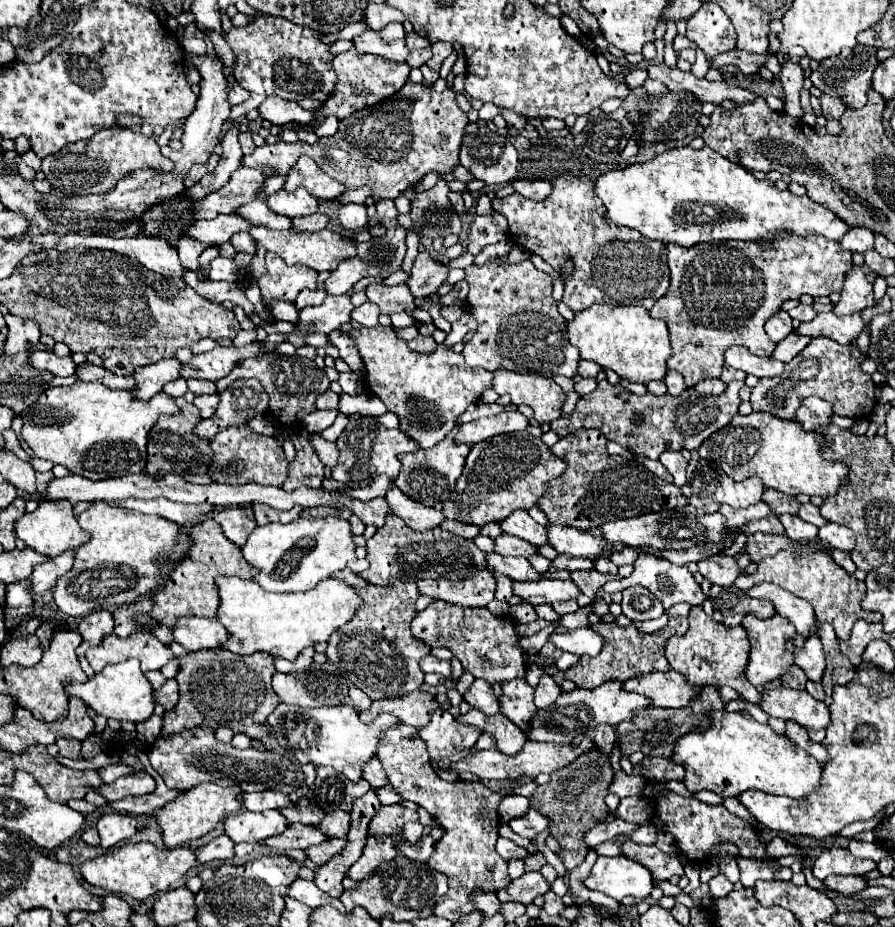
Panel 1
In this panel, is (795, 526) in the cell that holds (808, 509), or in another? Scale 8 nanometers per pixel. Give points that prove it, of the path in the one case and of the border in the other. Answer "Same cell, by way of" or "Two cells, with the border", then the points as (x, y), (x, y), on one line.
Two cells, with the border (797, 514), (798, 516), (800, 516), (800, 518), (802, 518), (802, 520), (805, 520), (810, 524), (814, 524), (814, 526), (817, 526), (819, 529)

